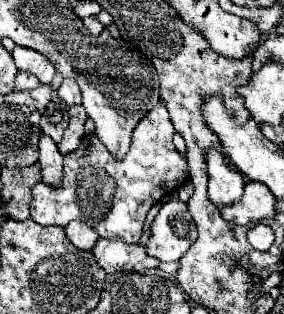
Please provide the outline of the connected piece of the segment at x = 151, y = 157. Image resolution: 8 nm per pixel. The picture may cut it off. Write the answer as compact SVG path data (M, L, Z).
M162 100L133 129L129 153L121 161L115 161L101 141L97 141L95 133L85 135L79 149L65 155L65 177L59 189L51 189L45 183L33 187L33 221L65 227L77 219L93 227L99 237L119 237L127 243L137 243L143 235L143 223L149 209L189 179L187 161L175 149L173 135L175 129Z

